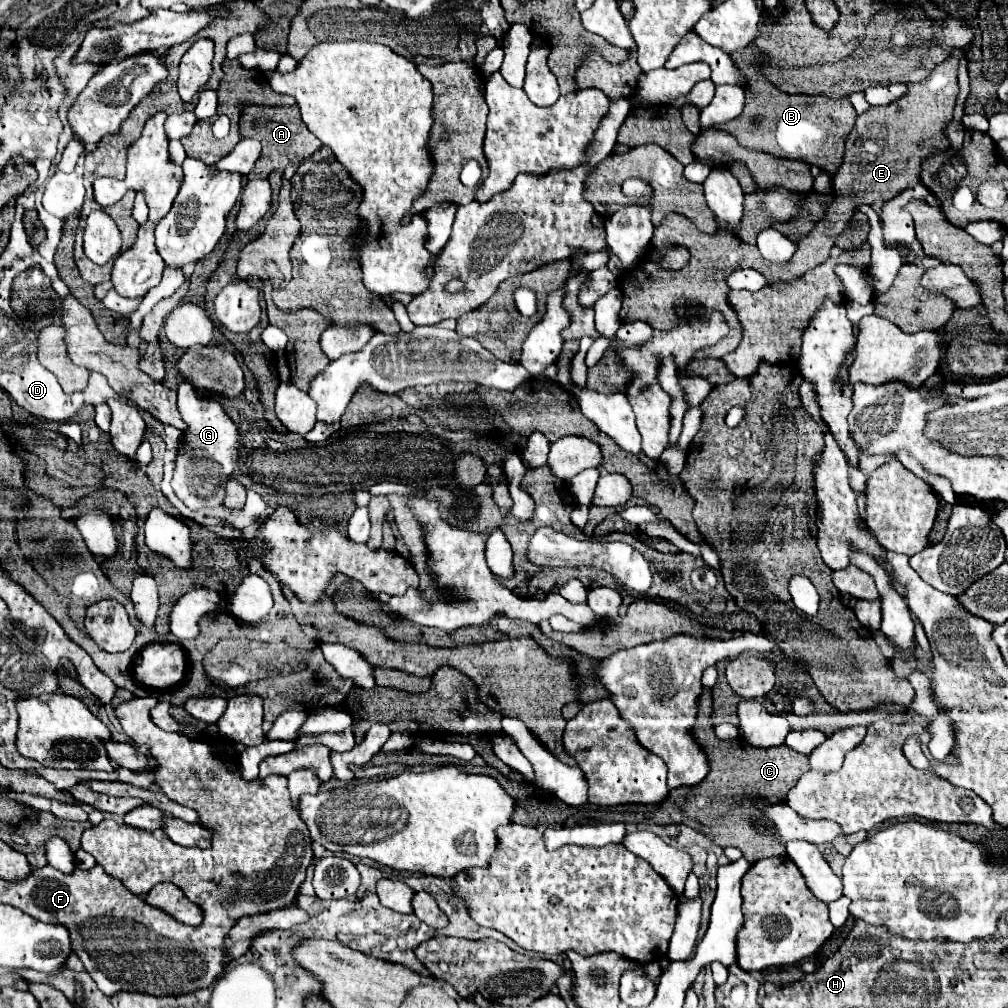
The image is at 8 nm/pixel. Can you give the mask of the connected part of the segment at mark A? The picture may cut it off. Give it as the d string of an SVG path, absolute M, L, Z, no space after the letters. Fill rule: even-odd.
M248 105L240 115L240 135L260 141L262 151L256 167L248 173L248 179L266 179L272 171L282 171L288 165L300 165L308 159L322 143L308 131L300 119L300 109L292 107L266 107L266 105Z

